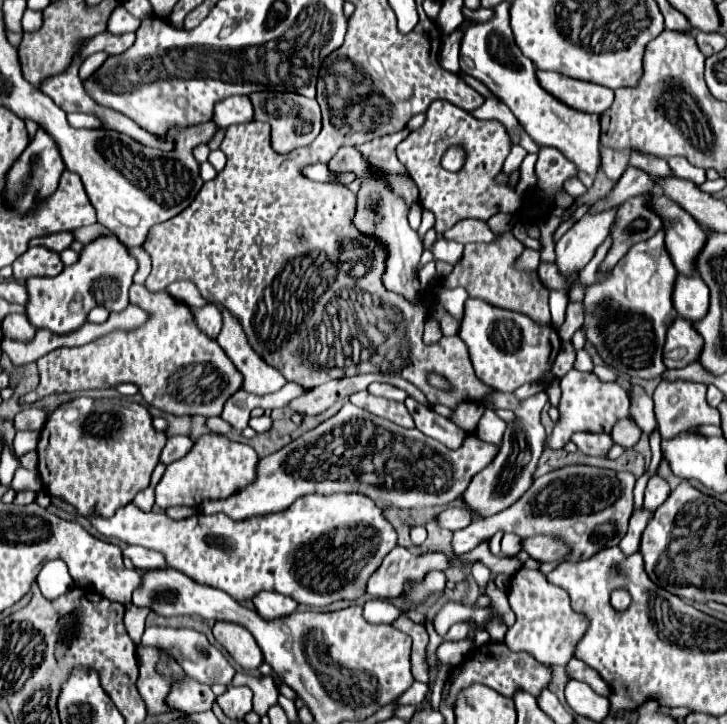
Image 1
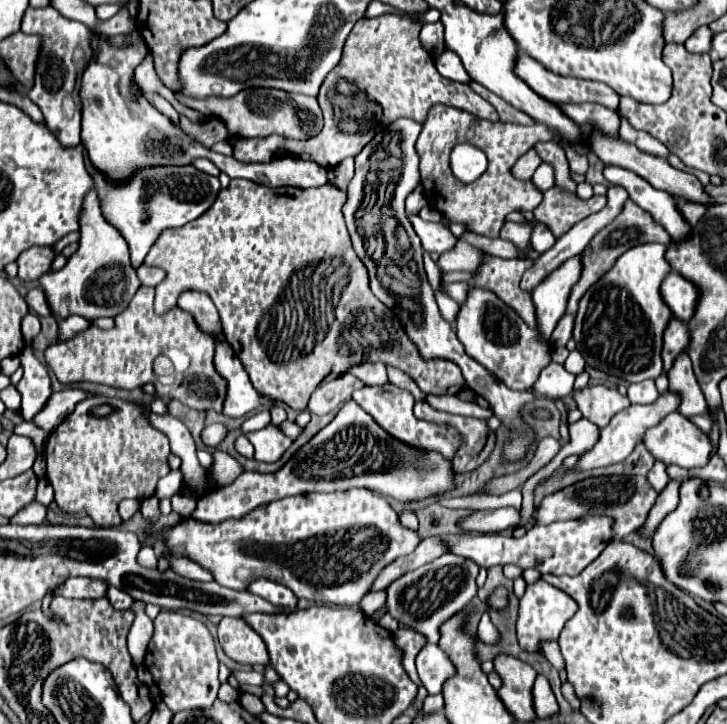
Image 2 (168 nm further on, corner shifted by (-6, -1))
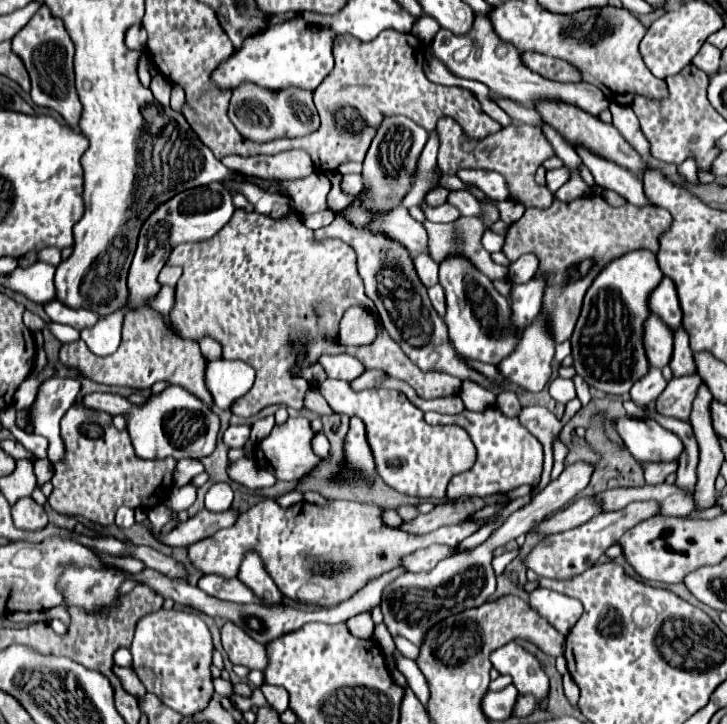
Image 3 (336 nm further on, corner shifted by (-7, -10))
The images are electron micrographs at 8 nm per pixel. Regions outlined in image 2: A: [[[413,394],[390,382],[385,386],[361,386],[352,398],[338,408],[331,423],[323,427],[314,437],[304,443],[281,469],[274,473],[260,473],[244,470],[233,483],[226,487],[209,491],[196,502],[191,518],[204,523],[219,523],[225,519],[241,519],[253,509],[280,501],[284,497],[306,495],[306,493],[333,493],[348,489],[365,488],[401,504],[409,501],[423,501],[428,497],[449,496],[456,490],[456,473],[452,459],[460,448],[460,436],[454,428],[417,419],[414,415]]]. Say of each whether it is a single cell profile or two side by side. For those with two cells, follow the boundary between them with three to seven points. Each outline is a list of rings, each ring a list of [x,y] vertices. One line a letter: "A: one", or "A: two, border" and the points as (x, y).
A: two, border (352, 397), (394, 437), (423, 451), (436, 450), (447, 460), (451, 460)

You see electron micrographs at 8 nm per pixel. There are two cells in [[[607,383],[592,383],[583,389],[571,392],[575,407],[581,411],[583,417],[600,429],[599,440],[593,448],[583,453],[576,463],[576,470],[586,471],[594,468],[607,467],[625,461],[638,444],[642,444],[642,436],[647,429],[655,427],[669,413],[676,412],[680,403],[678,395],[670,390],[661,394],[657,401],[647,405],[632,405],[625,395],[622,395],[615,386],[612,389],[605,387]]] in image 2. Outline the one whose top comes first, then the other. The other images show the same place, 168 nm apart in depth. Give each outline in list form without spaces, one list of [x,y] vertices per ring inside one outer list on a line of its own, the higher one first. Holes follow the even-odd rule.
[[[592,383],[570,393],[575,407],[581,411],[583,417],[597,425],[600,430],[609,425],[614,415],[632,405],[615,386],[609,389],[606,385],[608,384]]]
[[[667,390],[652,404],[630,405],[624,411],[620,411],[620,413],[613,416],[607,427],[600,430],[599,440],[596,441],[593,448],[580,456],[575,469],[580,471],[593,470],[594,468],[607,467],[625,461],[633,453],[635,447],[642,444],[642,436],[645,436],[647,429],[658,425],[669,413],[676,412],[679,403],[680,398],[678,398],[678,395]]]

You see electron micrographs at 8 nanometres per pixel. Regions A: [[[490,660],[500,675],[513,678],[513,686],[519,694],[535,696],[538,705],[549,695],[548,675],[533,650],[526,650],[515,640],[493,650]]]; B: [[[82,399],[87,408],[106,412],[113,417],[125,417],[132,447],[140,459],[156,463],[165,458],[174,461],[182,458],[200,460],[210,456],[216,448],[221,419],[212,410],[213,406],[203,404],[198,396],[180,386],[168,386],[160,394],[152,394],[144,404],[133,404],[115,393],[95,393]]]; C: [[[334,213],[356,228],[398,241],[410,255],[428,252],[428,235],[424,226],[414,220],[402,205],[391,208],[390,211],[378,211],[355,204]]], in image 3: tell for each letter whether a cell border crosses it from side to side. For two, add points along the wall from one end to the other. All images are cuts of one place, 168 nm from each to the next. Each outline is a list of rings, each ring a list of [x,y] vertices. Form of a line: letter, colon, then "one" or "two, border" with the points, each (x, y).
A: one
B: one
C: one

